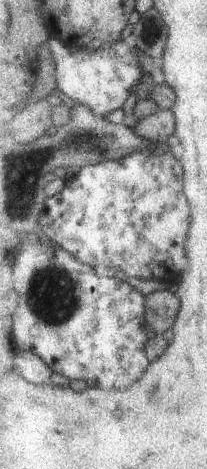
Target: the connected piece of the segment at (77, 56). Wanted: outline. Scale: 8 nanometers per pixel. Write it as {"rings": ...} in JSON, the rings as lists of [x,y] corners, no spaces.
{"rings":[[[52,39],[52,51],[58,61],[56,65],[56,79],[58,89],[77,103],[90,106],[96,115],[104,116],[114,113],[116,109],[124,107],[126,101],[132,97],[136,87],[142,83],[144,72],[142,59],[132,43],[122,41],[103,45],[90,51],[70,51],[62,41]]]}

